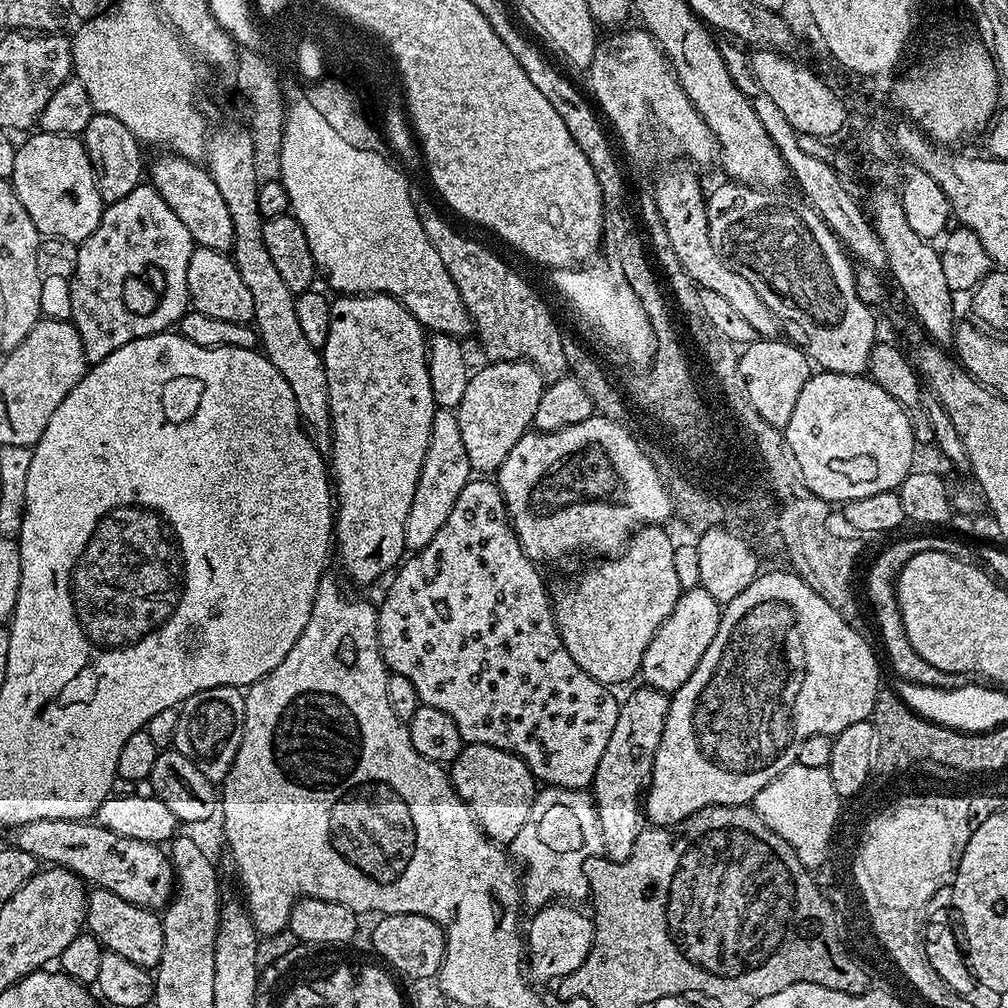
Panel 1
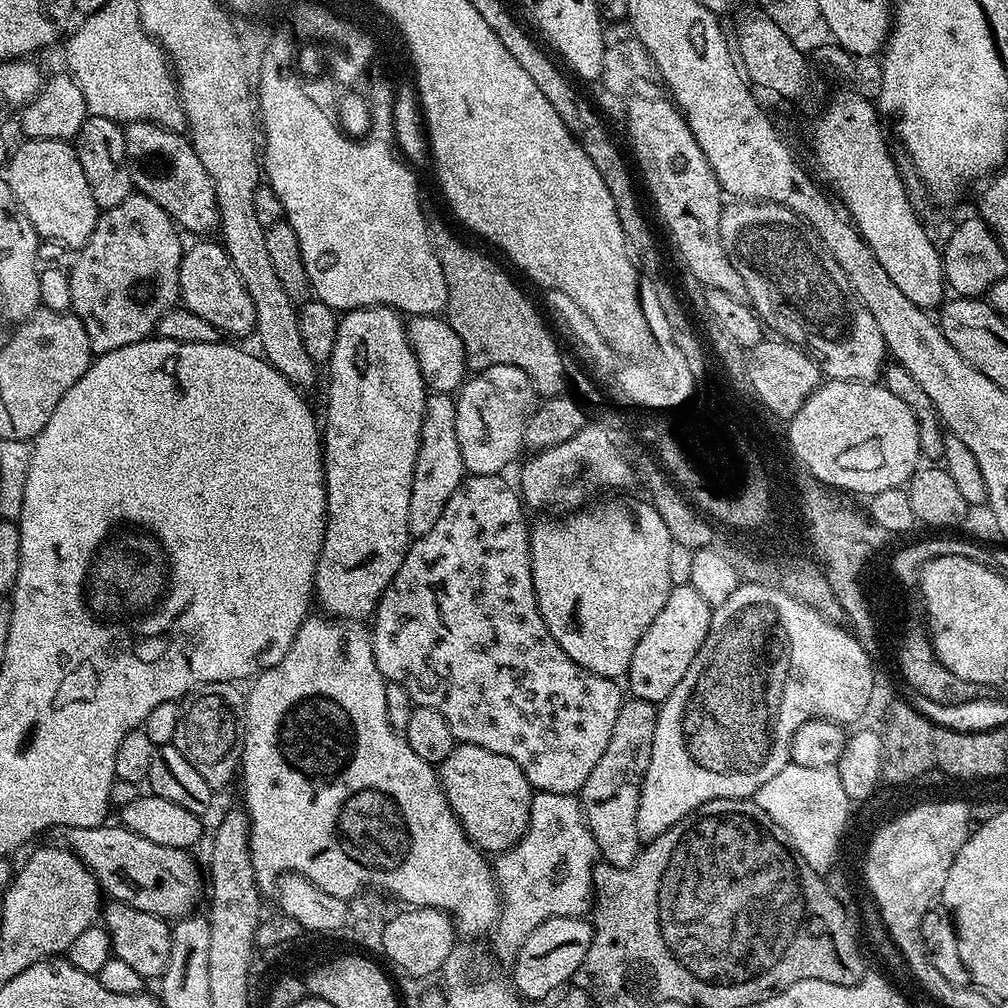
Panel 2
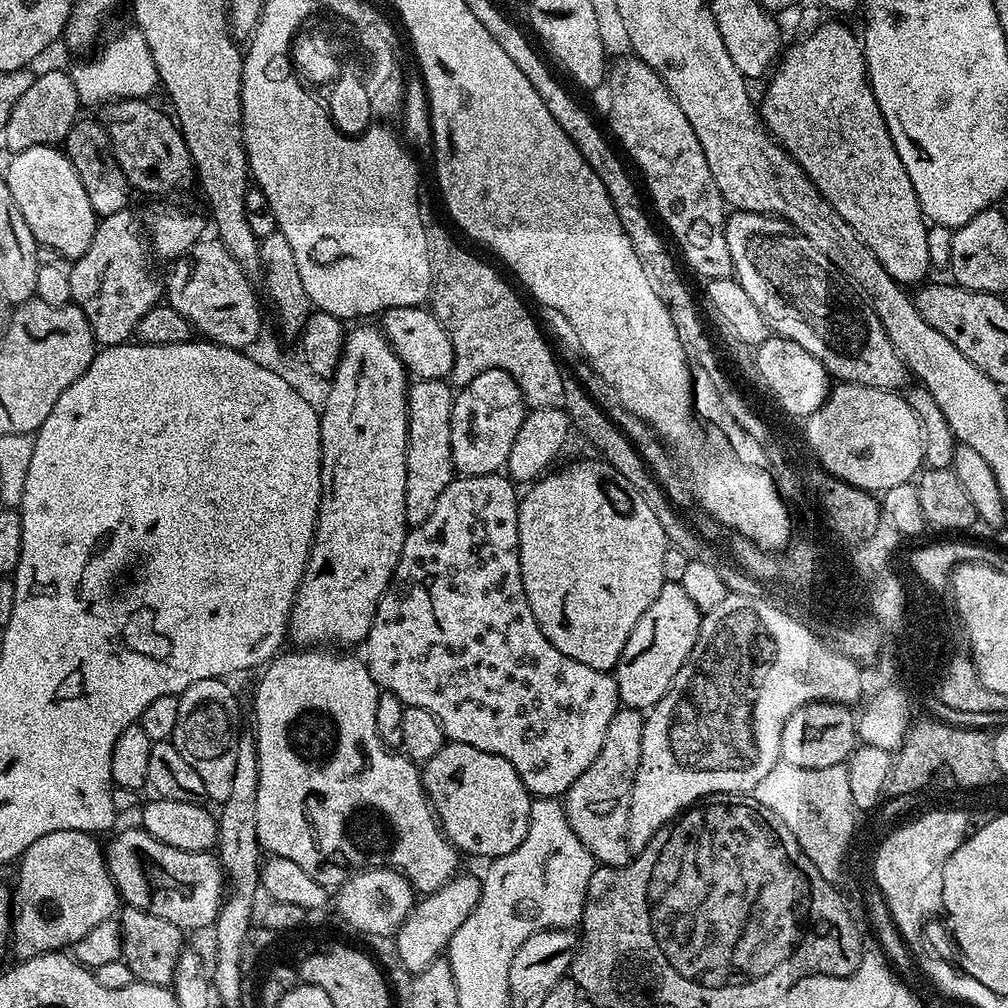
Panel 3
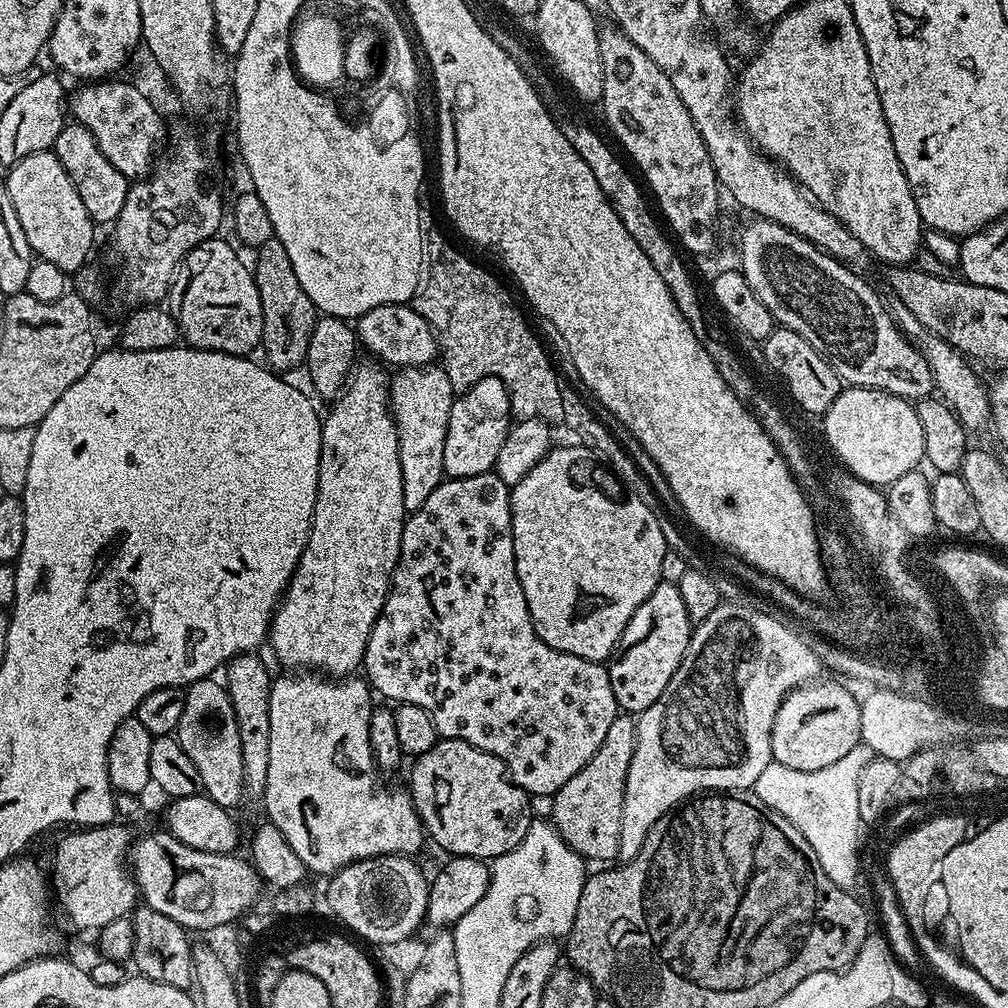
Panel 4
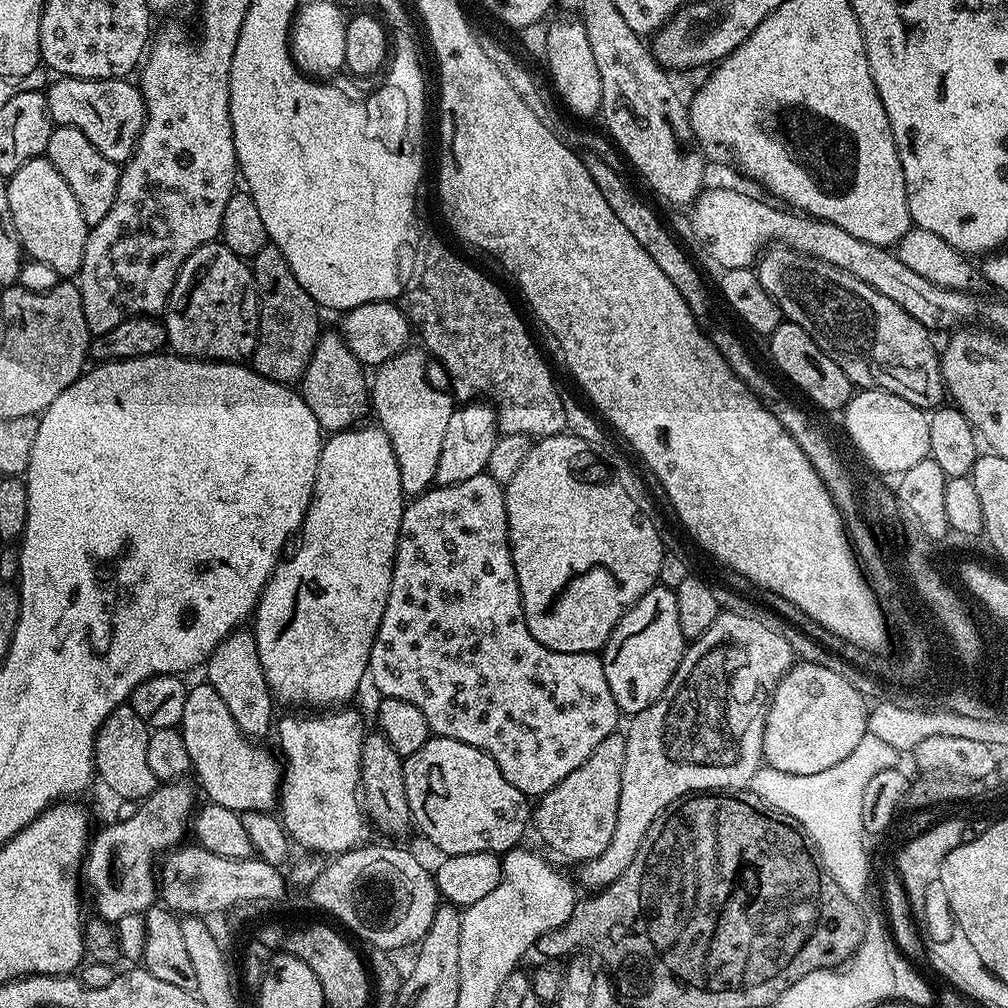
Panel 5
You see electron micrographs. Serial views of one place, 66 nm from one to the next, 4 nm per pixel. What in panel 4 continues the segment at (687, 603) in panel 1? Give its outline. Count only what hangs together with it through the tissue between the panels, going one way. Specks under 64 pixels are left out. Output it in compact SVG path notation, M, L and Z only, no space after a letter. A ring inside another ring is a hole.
M660 583L654 594L634 610L606 664L610 690L614 690L616 707L621 713L639 714L658 702L662 690L670 686L670 678L674 678L674 670L678 670L686 654L693 627L694 621L690 614L686 614L679 584Z

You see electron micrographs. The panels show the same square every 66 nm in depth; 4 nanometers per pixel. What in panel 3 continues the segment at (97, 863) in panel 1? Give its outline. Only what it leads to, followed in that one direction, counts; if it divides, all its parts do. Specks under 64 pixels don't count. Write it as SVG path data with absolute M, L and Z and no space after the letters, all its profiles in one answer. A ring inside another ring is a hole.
M140 826L120 832L109 844L106 844L106 859L112 875L114 886L120 892L121 901L129 908L146 910L174 922L174 926L191 930L191 928L211 929L220 912L222 893L226 888L226 877L220 867L220 861L211 851L187 852L175 846L158 841Z

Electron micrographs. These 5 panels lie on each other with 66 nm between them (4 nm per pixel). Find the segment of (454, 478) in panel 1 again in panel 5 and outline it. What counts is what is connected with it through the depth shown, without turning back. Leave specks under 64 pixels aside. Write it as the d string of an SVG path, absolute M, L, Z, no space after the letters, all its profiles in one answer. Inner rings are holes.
M412 351L399 352L394 358L379 365L375 369L376 377L373 375L370 380L370 408L373 413L376 411L375 423L390 438L390 446L398 462L398 478L402 482L404 495L408 498L415 498L433 487L438 470L438 457L442 455L442 441L454 407L453 397L445 389L444 393L428 381L428 372L424 369L425 353Z

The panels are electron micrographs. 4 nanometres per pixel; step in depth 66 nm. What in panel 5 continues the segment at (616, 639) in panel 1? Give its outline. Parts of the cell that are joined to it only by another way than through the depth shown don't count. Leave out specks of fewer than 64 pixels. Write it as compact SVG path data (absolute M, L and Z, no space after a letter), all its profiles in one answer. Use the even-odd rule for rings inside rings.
M569 434L541 436L529 447L526 458L518 466L514 478L510 478L510 482L504 485L504 501L508 519L508 547L512 550L512 561L520 587L524 617L530 634L534 634L534 638L538 638L538 642L542 642L542 646L550 650L599 653L626 609L638 598L642 598L642 594L657 587L662 558L666 554L662 532L652 525L651 515L636 506L633 499L626 495L625 490L622 490L622 486L613 476L608 464L595 456L590 446L586 446L586 442L582 442L581 438Z

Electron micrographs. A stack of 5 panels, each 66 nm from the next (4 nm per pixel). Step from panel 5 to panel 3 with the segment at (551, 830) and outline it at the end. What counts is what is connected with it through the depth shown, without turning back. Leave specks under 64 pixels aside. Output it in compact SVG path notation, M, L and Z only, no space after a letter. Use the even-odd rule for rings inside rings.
M638 708L616 709L598 758L590 762L586 774L564 793L564 815L568 817L574 834L590 850L593 861L610 868L624 868L630 859L628 827L630 826L630 798L634 794L634 778L642 758L642 730L645 713Z

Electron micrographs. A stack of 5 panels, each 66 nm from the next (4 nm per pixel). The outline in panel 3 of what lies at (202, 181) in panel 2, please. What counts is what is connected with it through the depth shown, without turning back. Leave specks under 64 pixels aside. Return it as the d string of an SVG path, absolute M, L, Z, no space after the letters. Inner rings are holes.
M147 99L113 102L103 109L102 123L112 143L114 158L129 185L135 191L137 188L156 196L152 198L164 198L167 192L180 192L191 184L193 187L192 155L175 119L148 103L152 102Z

